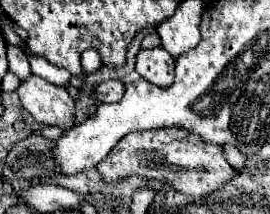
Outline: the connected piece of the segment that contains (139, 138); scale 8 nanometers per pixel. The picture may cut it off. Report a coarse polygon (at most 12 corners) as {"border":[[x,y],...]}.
{"border":[[180,127],[130,133],[98,165],[106,181],[156,179],[206,195],[234,169]]}

